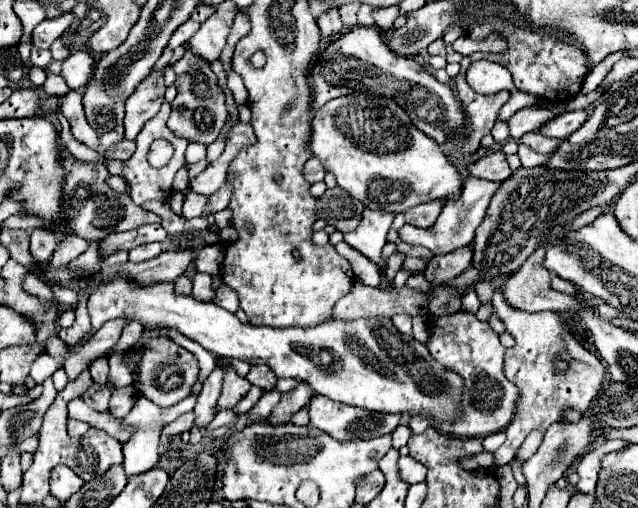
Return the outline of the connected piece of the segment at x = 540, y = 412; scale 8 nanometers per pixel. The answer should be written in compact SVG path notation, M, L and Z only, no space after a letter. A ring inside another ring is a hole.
M500 290L494 294L492 300L500 320L504 322L506 330L514 336L516 346L506 350L504 356L504 374L510 382L514 382L520 388L520 402L516 416L506 428L508 440L500 446L500 450L494 452L494 462L498 466L504 466L514 460L516 448L524 442L528 432L540 430L542 434L548 430L548 426L556 422L564 422L566 410L578 410L584 414L588 406L592 404L592 398L596 398L596 390L600 390L600 384L604 380L604 364L586 348L582 348L574 336L568 332L568 328L560 322L560 316L556 312L538 312L528 314L520 310L512 310L504 298L500 298ZM560 358L568 364L568 370L564 376L556 376L554 372L554 360Z

